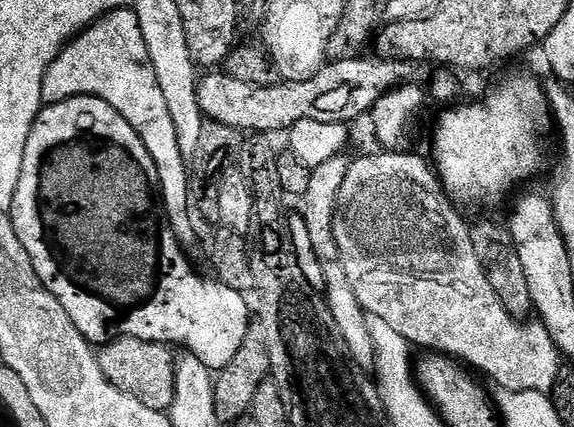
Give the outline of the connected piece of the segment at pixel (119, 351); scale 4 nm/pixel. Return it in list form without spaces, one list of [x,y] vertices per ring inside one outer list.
[[[115,338],[100,347],[97,363],[115,388],[127,392],[127,396],[135,396],[139,404],[147,404],[147,408],[168,411],[173,402],[175,392],[175,356],[168,345],[134,338]]]

